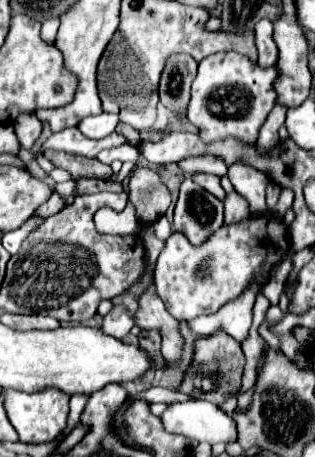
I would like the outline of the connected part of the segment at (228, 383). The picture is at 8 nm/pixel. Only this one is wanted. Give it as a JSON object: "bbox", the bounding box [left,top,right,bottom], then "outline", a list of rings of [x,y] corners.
{"bbox":[176,330,246,404],"outline":[[[216,330],[214,334],[206,338],[196,338],[192,366],[186,370],[184,380],[180,382],[176,392],[200,396],[214,404],[222,404],[228,396],[236,394],[242,388],[244,366],[246,366],[246,356],[242,352],[242,346],[232,336],[228,336],[224,330]]]}

